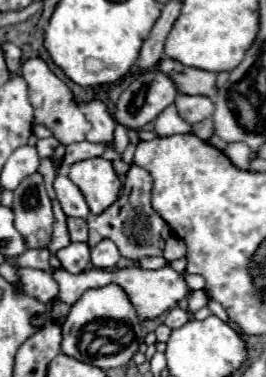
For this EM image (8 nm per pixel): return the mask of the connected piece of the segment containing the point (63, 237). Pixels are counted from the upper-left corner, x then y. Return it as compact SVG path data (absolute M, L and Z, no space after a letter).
M54 200L54 222L52 240L48 250L50 255L55 255L58 250L64 248L66 244L70 244L70 236L68 236L67 216L62 212L60 204Z

